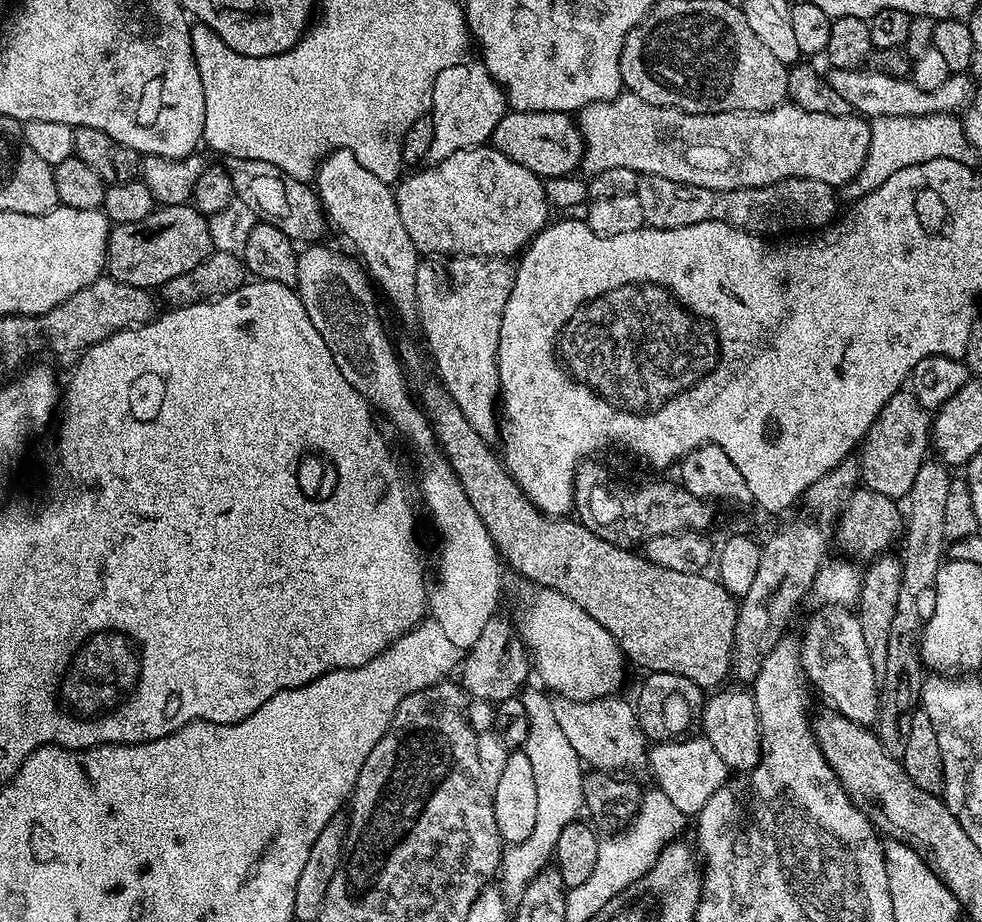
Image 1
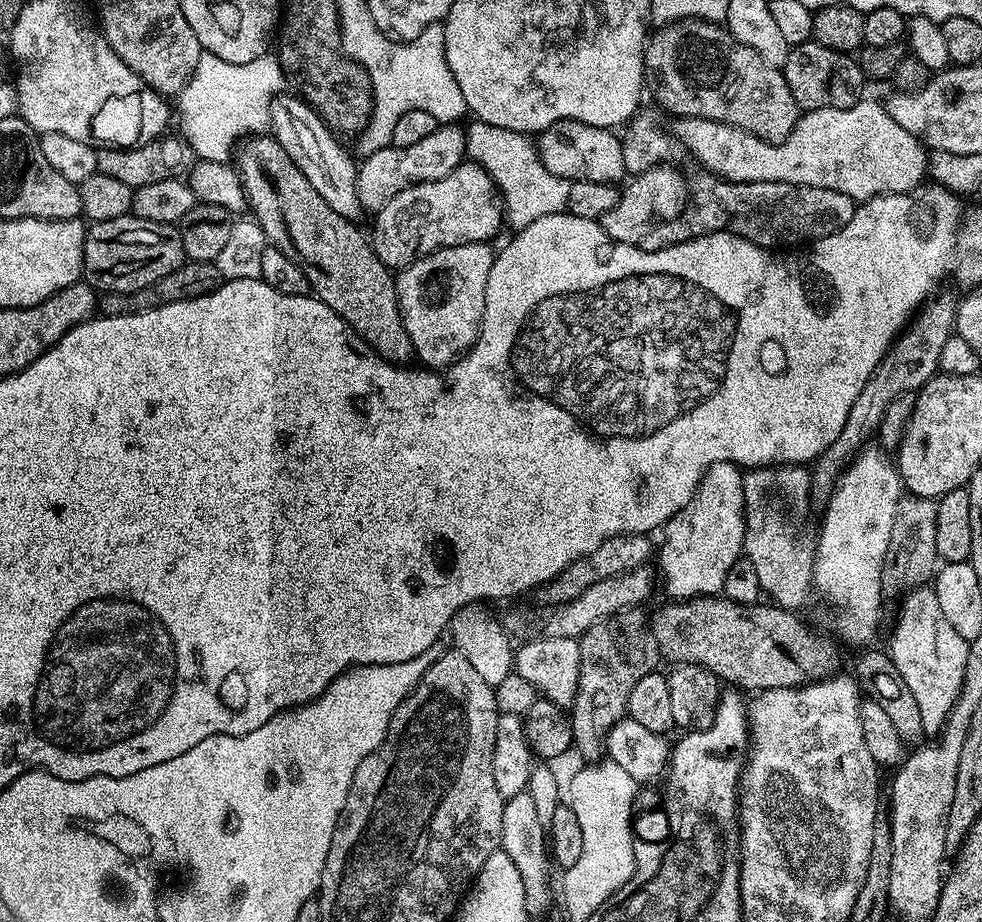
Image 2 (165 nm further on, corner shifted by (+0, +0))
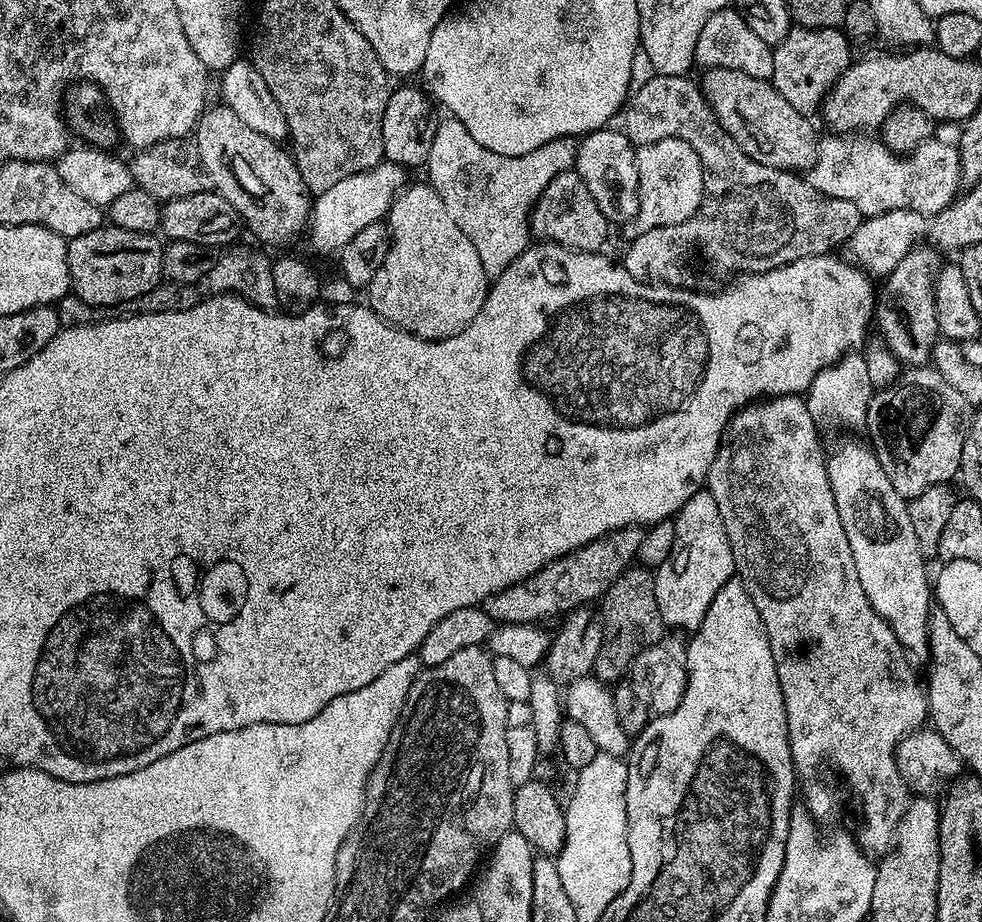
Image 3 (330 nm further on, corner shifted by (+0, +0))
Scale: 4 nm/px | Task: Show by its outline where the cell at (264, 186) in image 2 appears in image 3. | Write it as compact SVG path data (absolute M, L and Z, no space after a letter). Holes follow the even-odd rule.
M226 106L220 108L209 107L201 112L194 129L194 143L198 154L202 158L204 171L208 173L211 187L219 192L230 206L234 206L240 215L243 227L248 228L260 240L268 244L284 244L291 236L305 231L308 217L312 210L312 200L308 188L298 174L298 166L287 151L284 152L277 141L258 134L258 130L250 130L234 110Z

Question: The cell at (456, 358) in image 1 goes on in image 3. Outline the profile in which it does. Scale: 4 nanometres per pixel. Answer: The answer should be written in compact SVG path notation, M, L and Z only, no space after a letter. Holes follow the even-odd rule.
M409 183L396 193L396 199L388 210L386 227L390 233L388 253L374 278L366 289L366 303L382 317L387 324L393 324L407 332L413 332L424 340L445 340L458 334L478 314L488 296L490 278L482 270L478 250L474 250L470 238L454 226L454 218L446 214L442 198L433 190L431 184Z

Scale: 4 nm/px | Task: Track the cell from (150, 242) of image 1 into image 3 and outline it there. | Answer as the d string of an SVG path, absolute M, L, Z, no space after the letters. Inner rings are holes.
M102 226L98 230L90 230L90 234L74 237L68 241L68 273L72 279L71 291L79 300L95 308L116 308L121 304L130 302L134 298L138 298L142 294L146 294L150 290L154 290L162 283L162 277L164 276L164 250L161 241L156 241L156 238L151 232L135 232L134 230L122 230L121 228L113 228L111 226Z

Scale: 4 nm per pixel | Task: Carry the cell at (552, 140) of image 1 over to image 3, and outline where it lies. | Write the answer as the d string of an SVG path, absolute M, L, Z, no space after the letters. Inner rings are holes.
M605 126L579 137L574 170L584 179L590 194L594 194L594 202L598 202L598 210L602 210L609 225L623 226L638 214L636 148L624 131L615 132L612 126Z

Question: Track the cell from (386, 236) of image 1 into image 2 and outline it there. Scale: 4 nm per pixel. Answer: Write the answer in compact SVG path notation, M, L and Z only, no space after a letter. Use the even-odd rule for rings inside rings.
M281 94L272 98L268 110L271 135L280 143L282 150L290 154L294 166L306 174L310 186L314 186L314 190L318 190L318 194L322 194L322 198L326 198L326 202L338 210L338 214L355 221L356 215L362 212L356 189L357 161L352 161L351 154L336 141L339 139L307 100L296 94L288 95Z

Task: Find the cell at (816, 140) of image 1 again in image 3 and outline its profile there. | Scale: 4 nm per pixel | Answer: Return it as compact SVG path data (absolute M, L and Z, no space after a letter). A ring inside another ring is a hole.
M872 134L828 135L832 136L819 141L816 161L808 169L806 179L814 190L822 190L829 198L854 202L861 217L890 210L914 210L931 218L956 200L961 191L960 149L955 143L933 138L912 152L897 154Z

